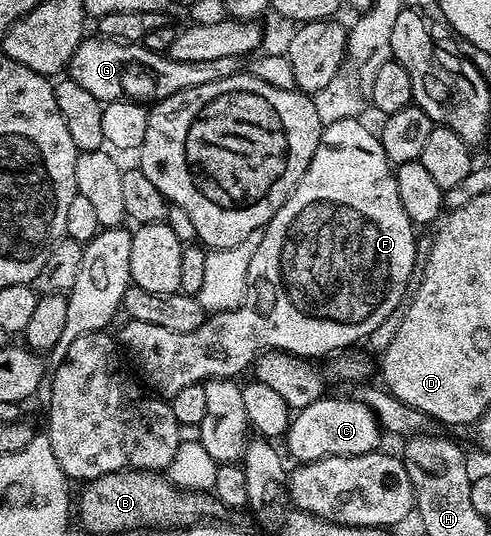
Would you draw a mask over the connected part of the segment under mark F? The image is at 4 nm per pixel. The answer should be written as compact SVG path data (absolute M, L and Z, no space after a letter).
M356 118L333 122L324 127L317 150L313 154L305 174L297 182L297 186L289 194L289 198L281 206L281 210L277 210L277 214L273 214L273 218L267 223L266 228L262 229L261 246L257 246L257 251L255 251L253 258L249 261L249 278L247 279L247 298L245 304L248 310L250 308L253 312L247 312L248 310L212 312L206 317L204 323L195 332L191 333L177 333L169 330L168 327L132 319L128 319L126 321L127 325L120 332L117 332L118 343L125 349L130 363L137 369L138 375L142 377L146 387L152 393L158 394L163 398L170 398L177 395L185 386L203 384L208 380L239 378L239 375L246 368L248 371L254 365L257 353L264 346L270 346L277 352L288 352L294 356L304 358L316 358L315 356L327 358L332 354L339 354L344 350L354 349L358 345L355 344L358 340L366 341L373 334L373 330L377 330L377 326L381 326L381 322L385 322L385 318L389 318L389 314L397 311L400 307L398 304L401 303L400 305L402 305L404 303L405 297L412 287L413 277L417 272L417 228L416 225L412 224L409 214L405 214L405 210L401 206L401 197L397 194L395 168L389 162L389 158L381 146L378 135L374 131L370 132L362 124L363 122L362 119Z

